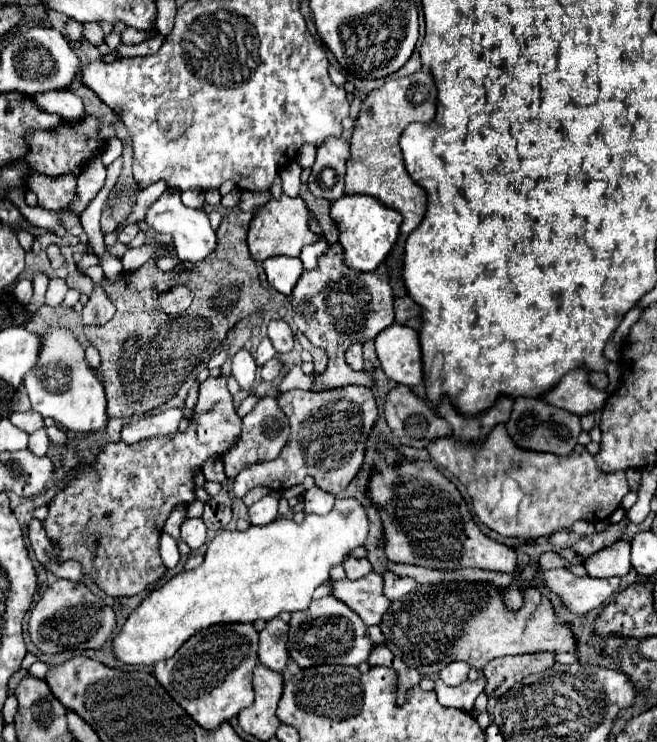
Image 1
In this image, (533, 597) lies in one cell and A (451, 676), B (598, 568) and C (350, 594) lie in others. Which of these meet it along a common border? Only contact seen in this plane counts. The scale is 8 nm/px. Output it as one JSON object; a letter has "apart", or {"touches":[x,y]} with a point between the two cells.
{"A":{"touches":[456,661]},"B":"apart","C":{"touches":[385,612]}}

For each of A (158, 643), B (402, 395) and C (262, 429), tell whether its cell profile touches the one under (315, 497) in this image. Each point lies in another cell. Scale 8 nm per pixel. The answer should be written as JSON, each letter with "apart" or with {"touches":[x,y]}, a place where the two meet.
{"A":{"touches":[322,514]},"B":"apart","C":"apart"}

